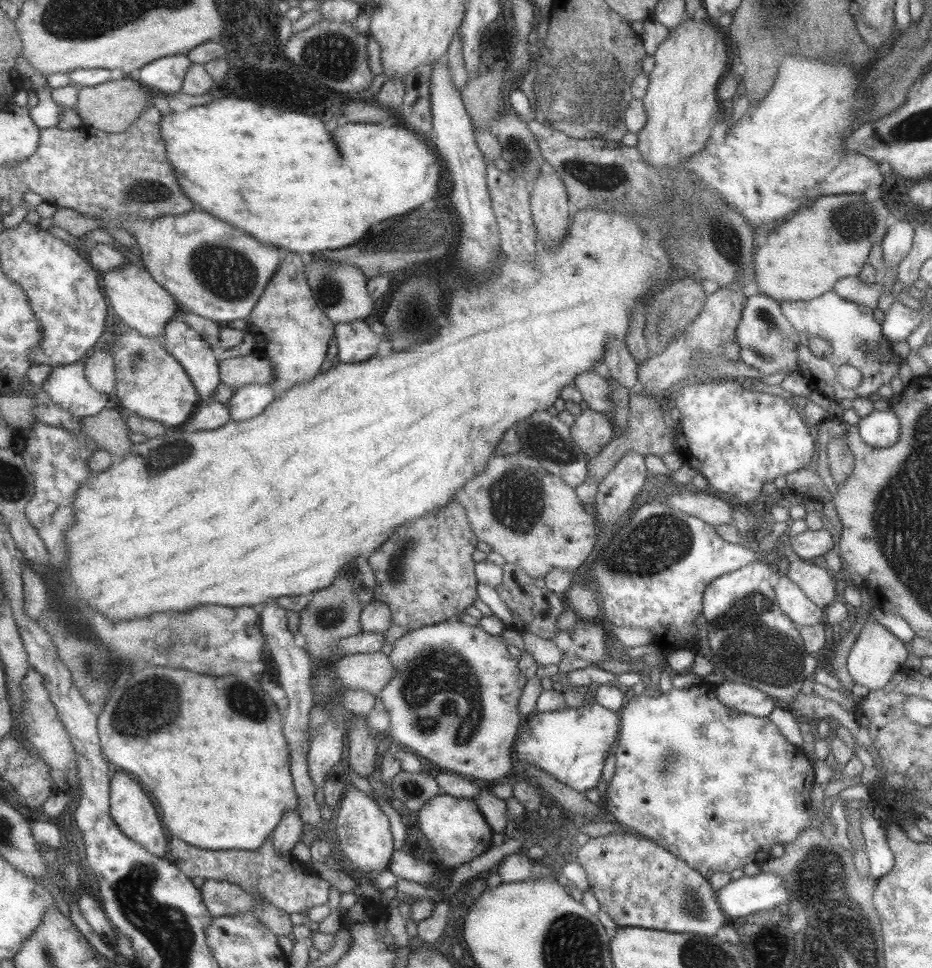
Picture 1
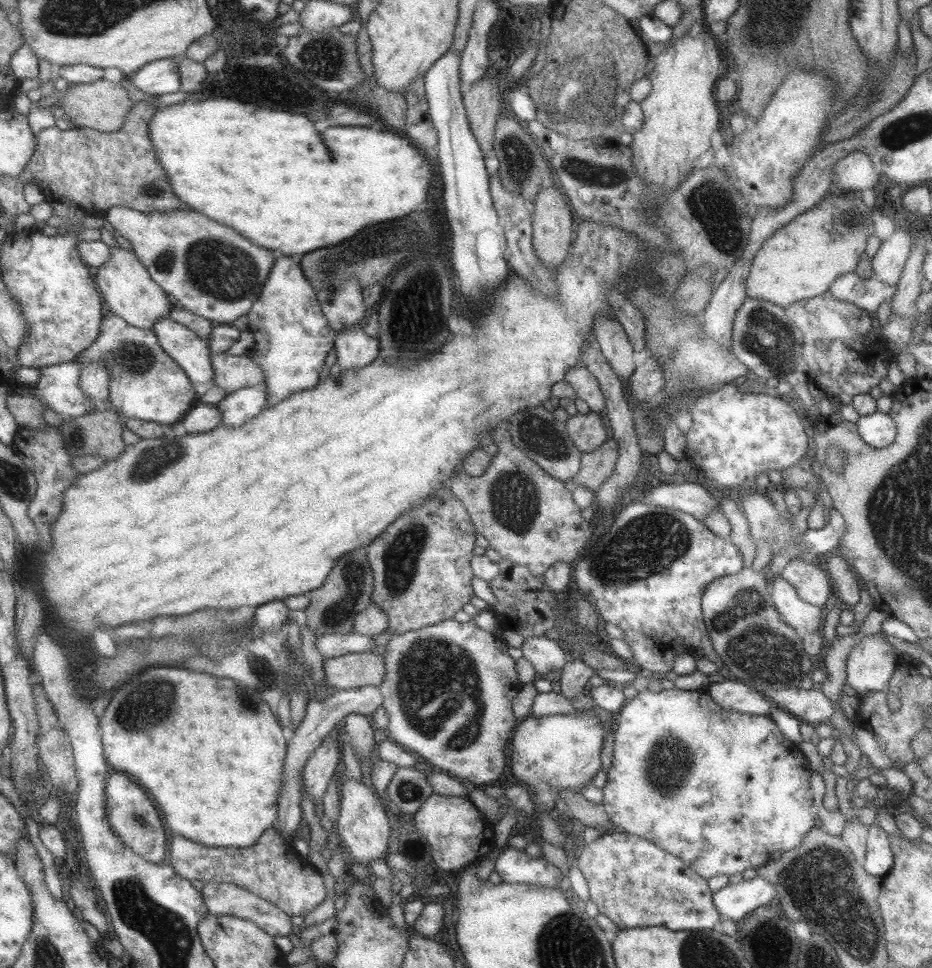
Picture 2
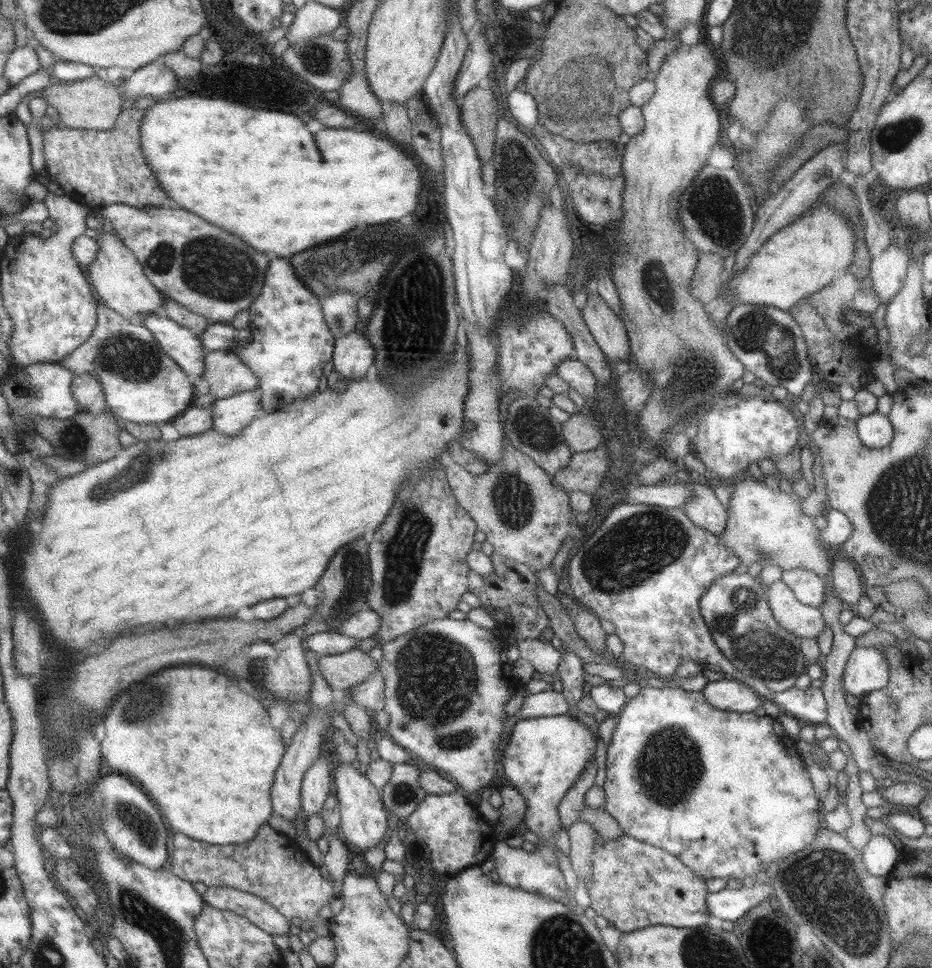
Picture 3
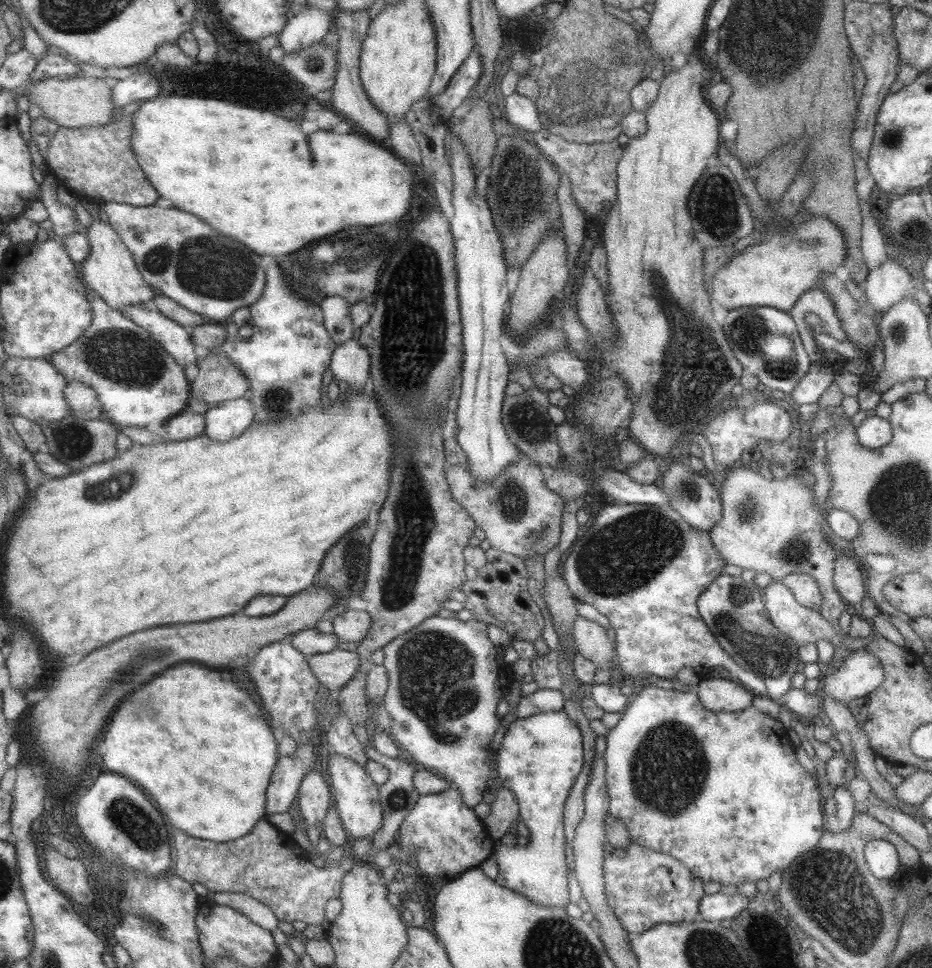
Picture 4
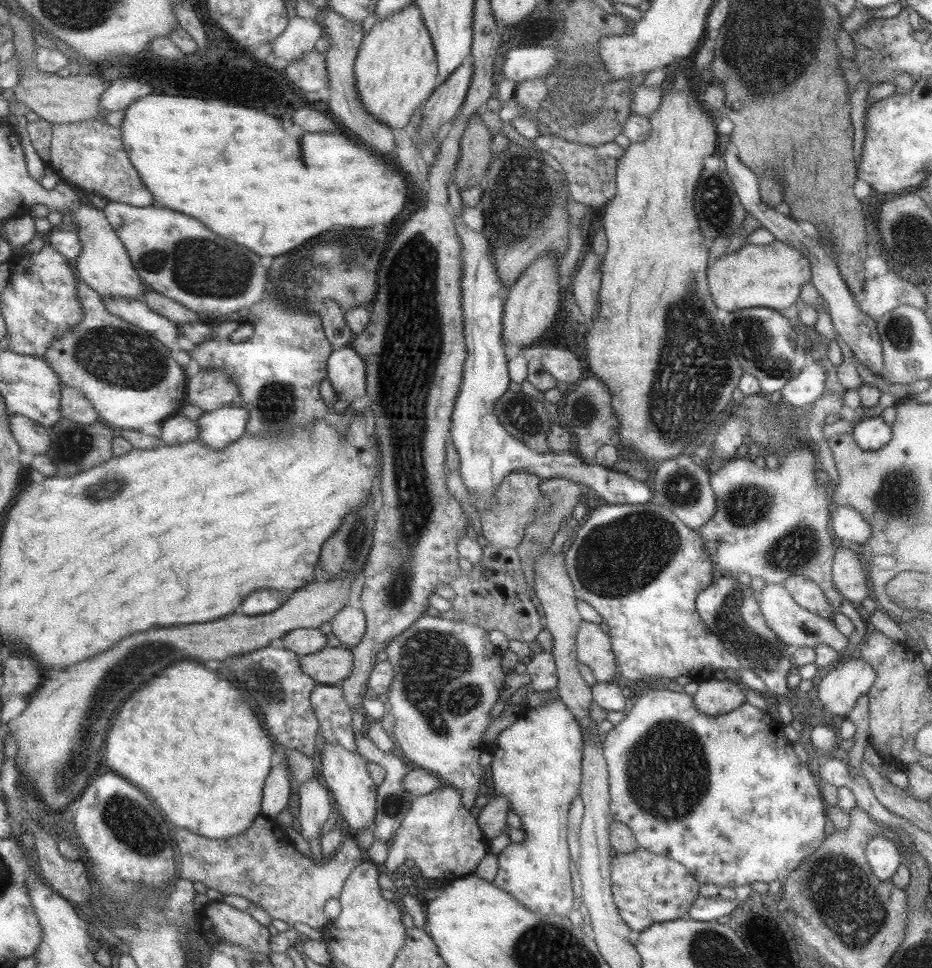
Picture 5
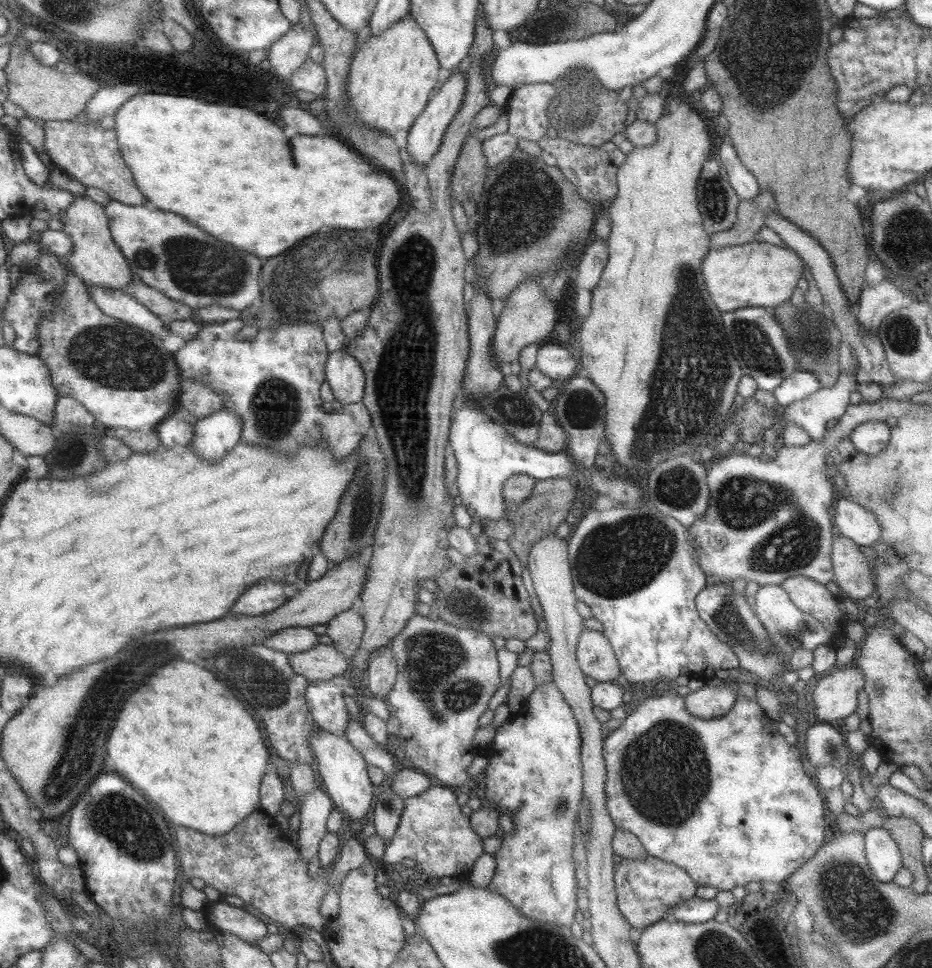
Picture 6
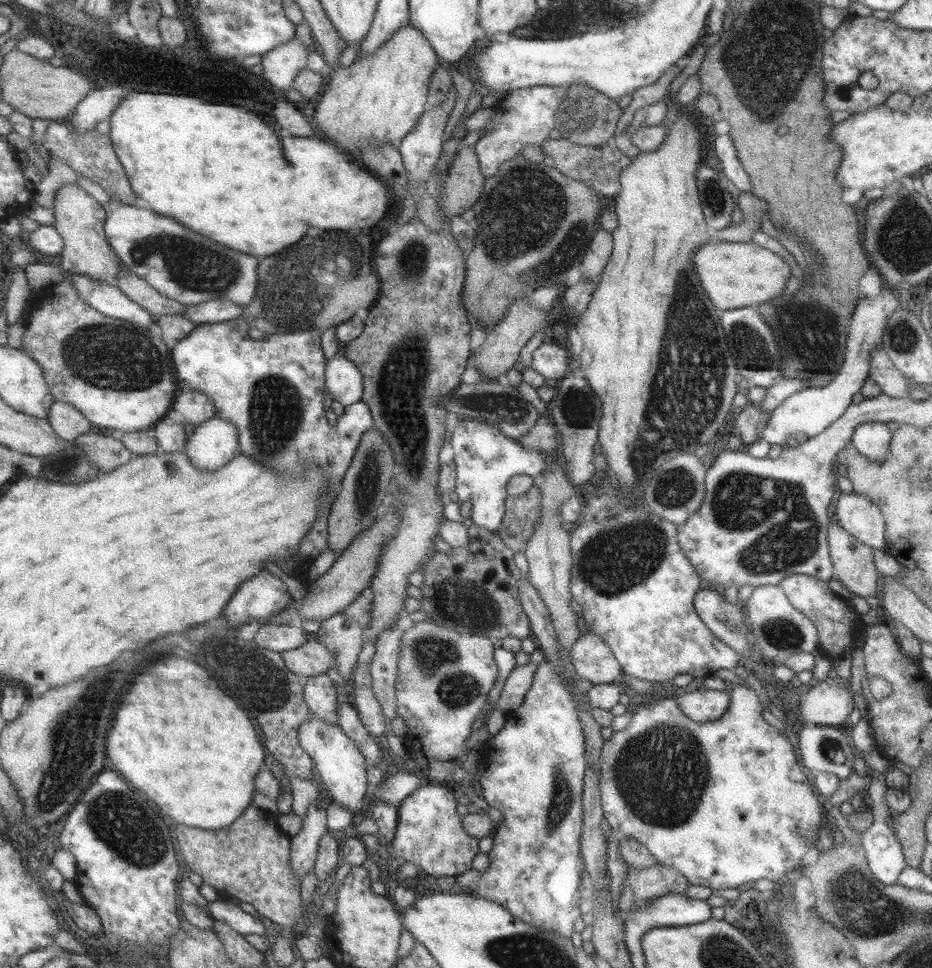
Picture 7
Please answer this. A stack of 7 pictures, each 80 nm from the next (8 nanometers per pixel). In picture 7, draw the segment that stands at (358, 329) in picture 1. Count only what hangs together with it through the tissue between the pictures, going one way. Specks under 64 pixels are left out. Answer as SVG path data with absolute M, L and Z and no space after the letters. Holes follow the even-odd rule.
M339 352L325 363L324 388L333 401L346 408L362 397L362 376L355 363Z

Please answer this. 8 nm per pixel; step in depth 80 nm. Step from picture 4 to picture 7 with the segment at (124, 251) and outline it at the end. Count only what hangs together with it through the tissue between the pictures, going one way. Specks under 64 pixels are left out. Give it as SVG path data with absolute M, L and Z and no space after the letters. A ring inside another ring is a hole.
M65 183L61 190L57 190L54 206L54 228L64 238L65 252L61 254L60 267L65 272L81 273L97 280L104 280L116 284L116 274L125 270L126 266L113 251L107 237L106 222L108 209L101 205L91 193L77 183Z

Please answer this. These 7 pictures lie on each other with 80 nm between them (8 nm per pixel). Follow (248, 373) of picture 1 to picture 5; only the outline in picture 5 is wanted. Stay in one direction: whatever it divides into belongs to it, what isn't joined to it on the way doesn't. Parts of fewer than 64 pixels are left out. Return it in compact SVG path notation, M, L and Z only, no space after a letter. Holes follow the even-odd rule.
M199 370L188 377L187 402L198 406L204 413L217 410L234 402L238 396L237 387L222 370Z

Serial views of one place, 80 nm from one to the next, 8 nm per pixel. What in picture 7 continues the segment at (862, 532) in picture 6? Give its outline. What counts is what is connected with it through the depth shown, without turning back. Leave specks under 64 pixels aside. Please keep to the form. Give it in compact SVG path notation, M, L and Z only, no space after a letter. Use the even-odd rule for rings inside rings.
M840 493L835 503L833 520L859 542L874 549L884 548L884 518L878 506L866 496Z

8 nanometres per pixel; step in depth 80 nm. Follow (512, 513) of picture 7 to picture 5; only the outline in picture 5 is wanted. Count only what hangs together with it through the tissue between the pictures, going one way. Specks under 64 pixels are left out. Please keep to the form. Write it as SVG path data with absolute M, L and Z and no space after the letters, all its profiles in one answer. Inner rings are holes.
M547 478L542 479L538 484L540 494L546 498L548 506L544 511L535 511L532 521L529 521L524 526L524 531L516 546L516 551L520 560L520 567L522 568L526 583L529 590L533 590L533 565L535 557L538 557L541 551L547 550L553 540L553 534L559 530L559 526L562 526L564 519L571 516L571 511L575 508L575 504L578 502L578 496L583 489L580 485L573 483L565 478Z

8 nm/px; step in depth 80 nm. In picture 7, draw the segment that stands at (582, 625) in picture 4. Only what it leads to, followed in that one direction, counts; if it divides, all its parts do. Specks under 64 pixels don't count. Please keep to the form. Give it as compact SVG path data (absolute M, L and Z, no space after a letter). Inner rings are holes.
M585 632L579 635L577 640L570 646L570 665L575 669L575 675L579 679L587 680L591 685L618 683L622 677L619 663L612 655L611 649L598 636Z

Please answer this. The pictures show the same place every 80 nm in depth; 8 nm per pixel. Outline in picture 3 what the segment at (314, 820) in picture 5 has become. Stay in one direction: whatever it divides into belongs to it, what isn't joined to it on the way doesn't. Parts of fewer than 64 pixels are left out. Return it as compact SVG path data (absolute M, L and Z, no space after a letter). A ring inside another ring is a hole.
M325 757L318 758L303 775L300 786L301 809L307 815L317 814L330 795L332 778L329 776L329 763Z

